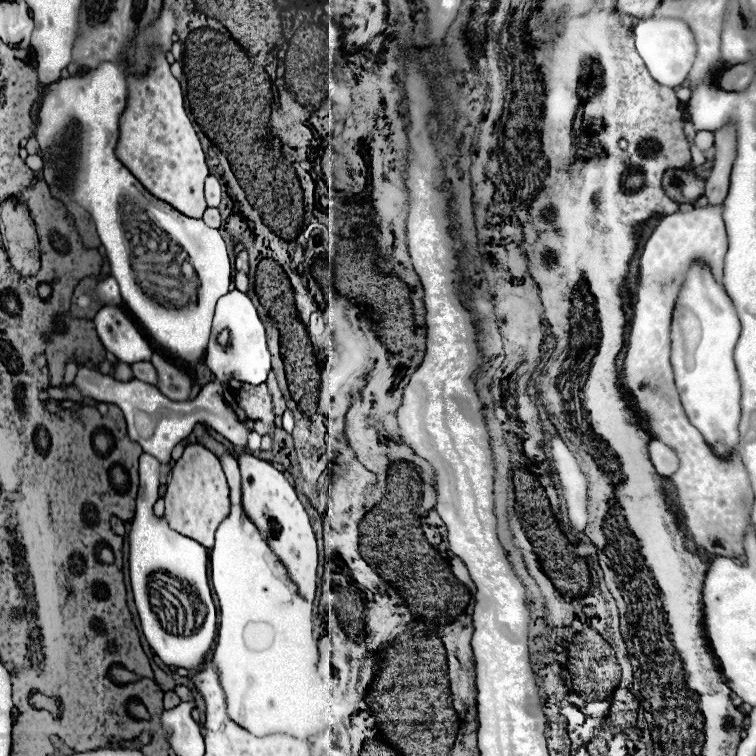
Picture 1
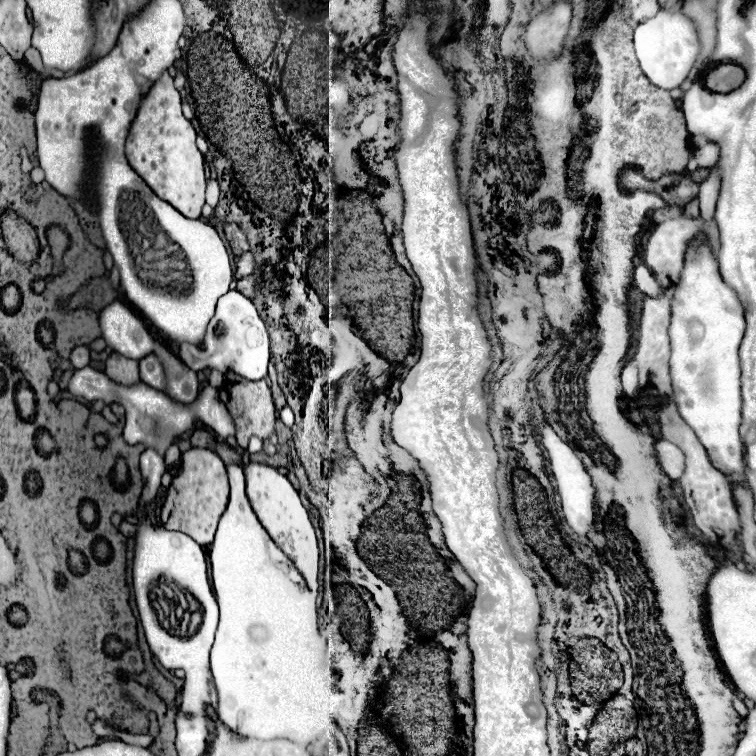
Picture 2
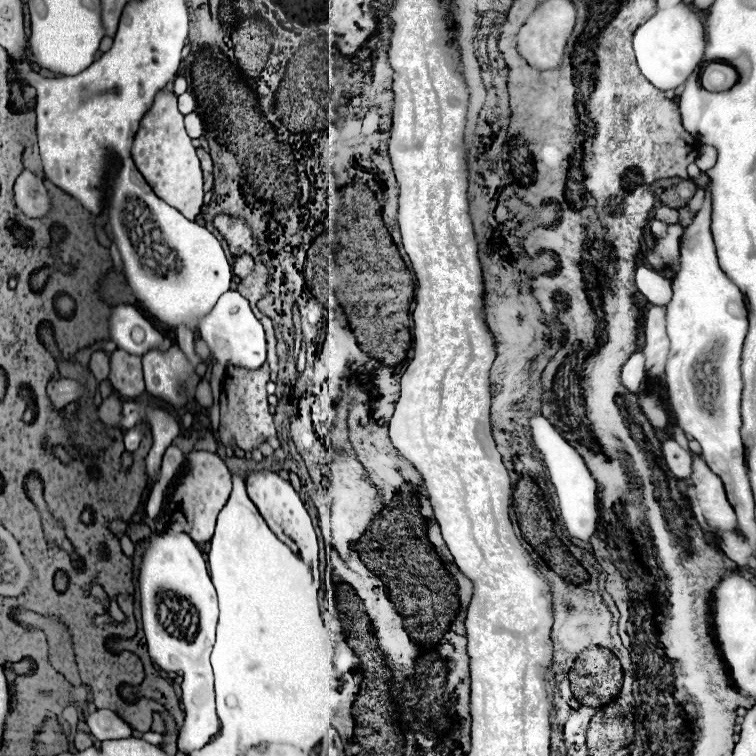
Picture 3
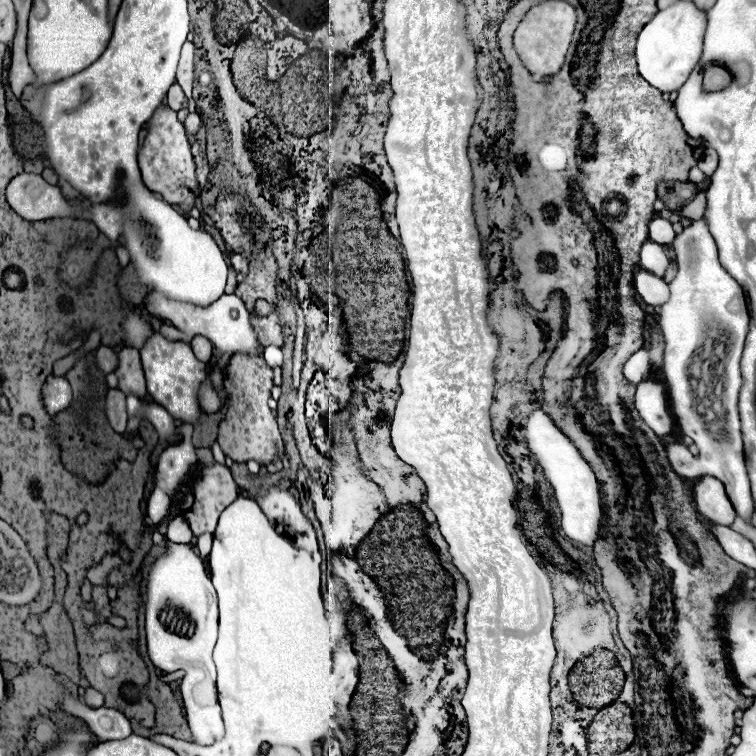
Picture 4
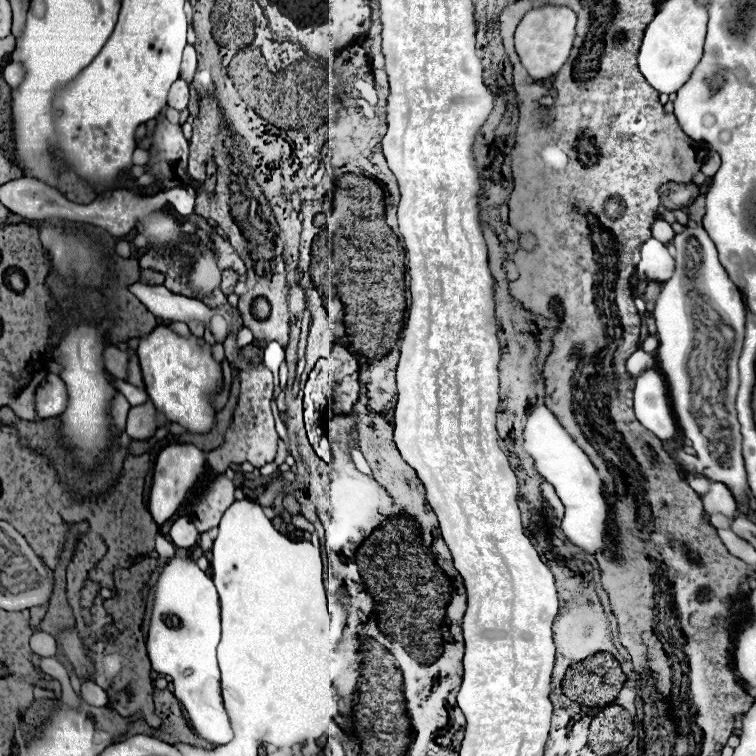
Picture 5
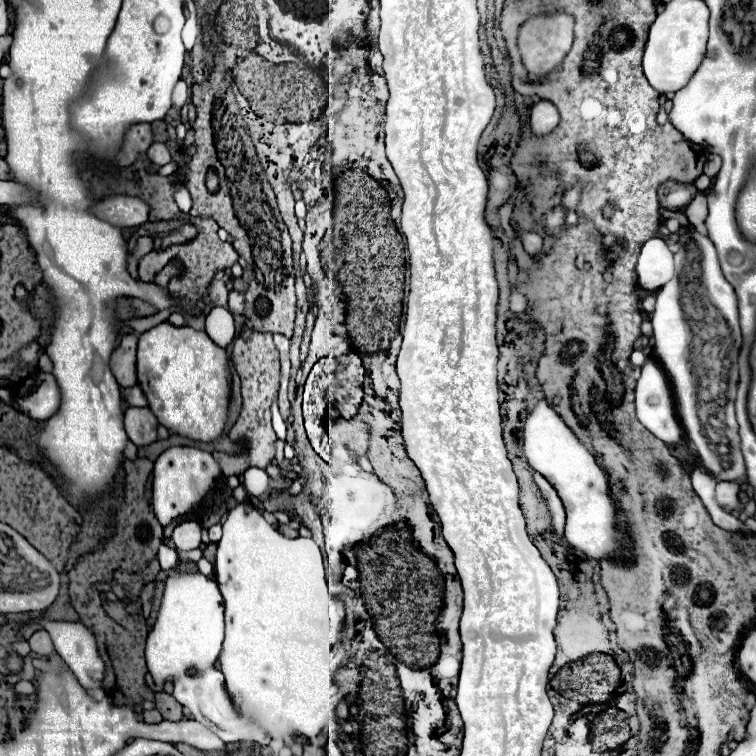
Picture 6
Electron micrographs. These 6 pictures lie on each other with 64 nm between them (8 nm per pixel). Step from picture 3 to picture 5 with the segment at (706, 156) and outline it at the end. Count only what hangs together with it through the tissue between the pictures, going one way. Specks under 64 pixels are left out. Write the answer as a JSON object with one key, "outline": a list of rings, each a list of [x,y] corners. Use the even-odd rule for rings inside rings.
{"outline":[[[710,151],[707,155],[706,162],[702,164],[702,174],[704,176],[714,176],[721,165],[721,158],[715,151]],[[714,154],[714,156],[712,156]]]}

